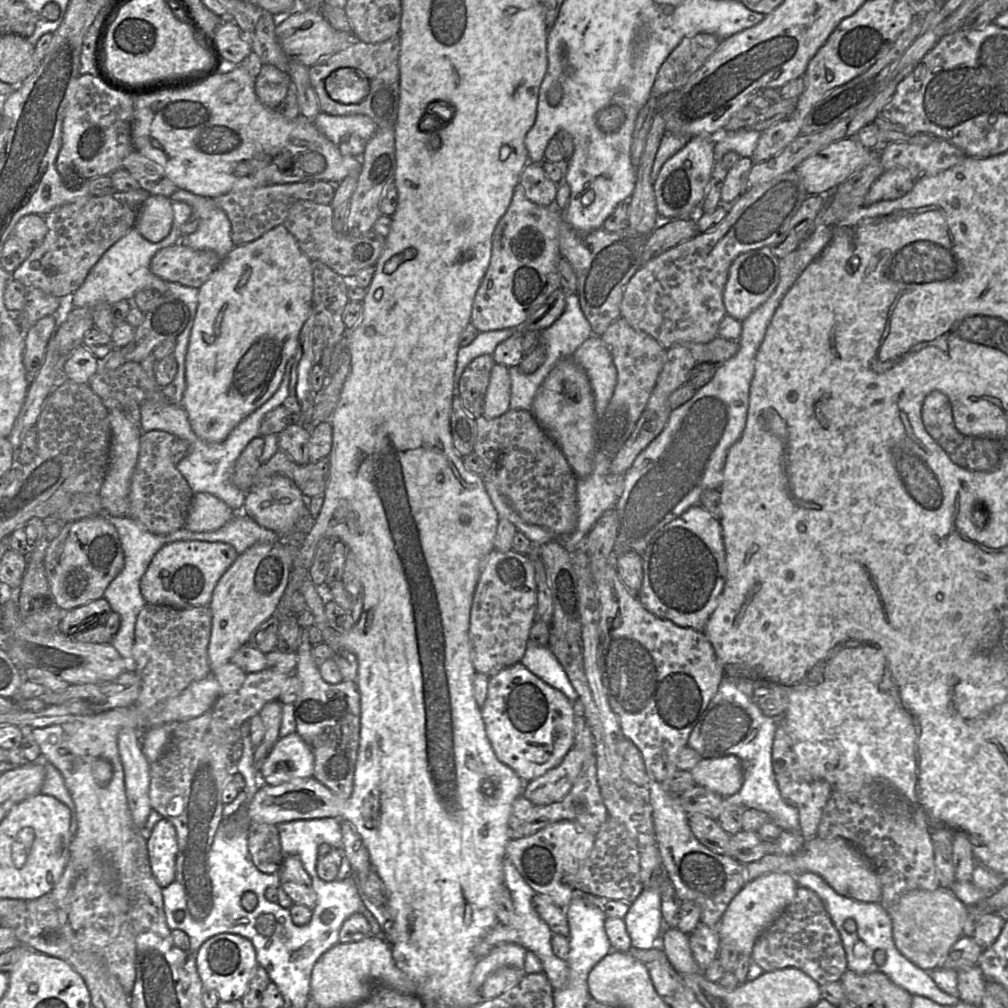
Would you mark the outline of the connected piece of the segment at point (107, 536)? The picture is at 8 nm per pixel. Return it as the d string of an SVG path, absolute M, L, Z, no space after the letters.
M96 515L64 523L59 535L46 549L43 565L54 599L57 605L66 612L103 597L110 582L124 567L124 554L115 527L104 515Z

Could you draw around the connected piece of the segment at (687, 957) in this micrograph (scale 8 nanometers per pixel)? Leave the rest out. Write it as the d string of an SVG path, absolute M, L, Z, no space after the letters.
M669 928L663 937L663 950L670 964L680 975L703 974L693 958L688 935L676 928Z

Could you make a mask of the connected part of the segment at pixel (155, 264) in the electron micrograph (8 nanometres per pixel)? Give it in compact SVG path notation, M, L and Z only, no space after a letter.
M180 243L160 249L151 259L150 270L166 282L176 282L198 289L220 265L222 258L211 250L196 250Z

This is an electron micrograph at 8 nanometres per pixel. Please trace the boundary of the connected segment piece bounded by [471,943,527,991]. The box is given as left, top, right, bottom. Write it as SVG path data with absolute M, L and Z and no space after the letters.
M506 943L493 948L486 956L477 960L471 977L476 990L481 989L484 981L503 967L522 969L527 950L515 943Z

